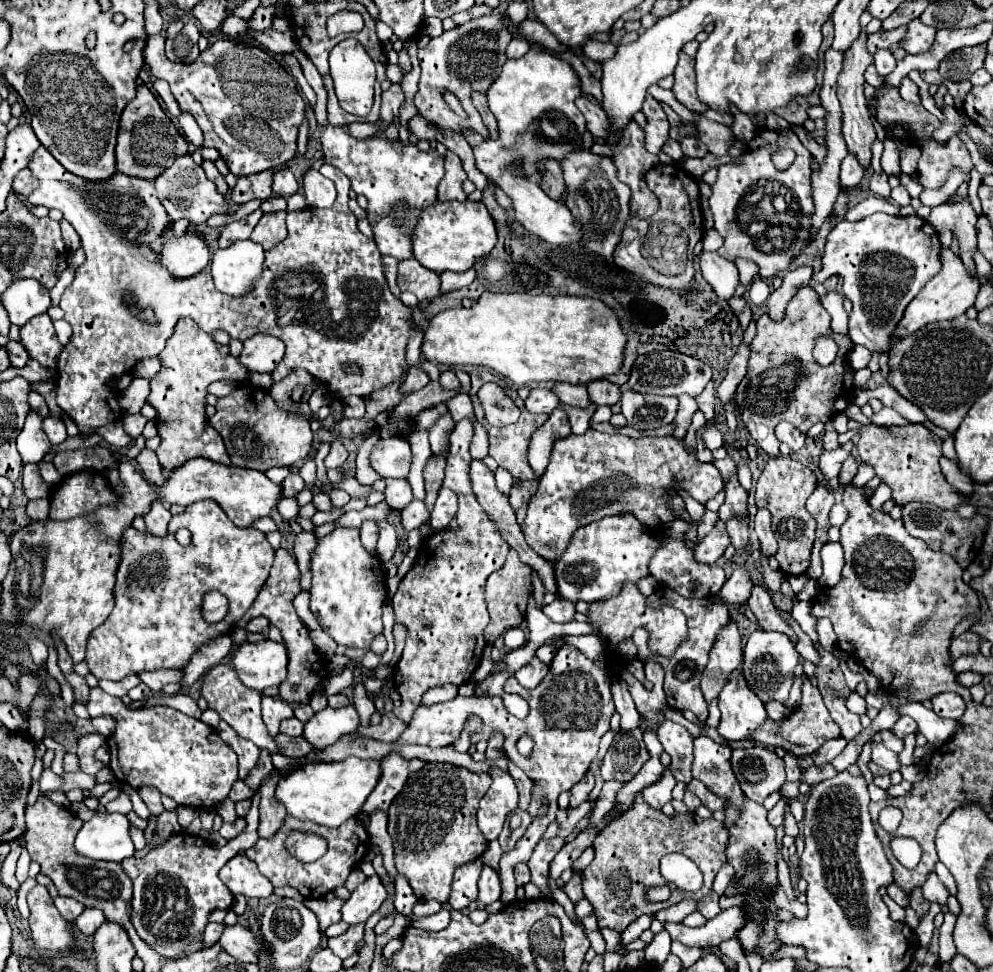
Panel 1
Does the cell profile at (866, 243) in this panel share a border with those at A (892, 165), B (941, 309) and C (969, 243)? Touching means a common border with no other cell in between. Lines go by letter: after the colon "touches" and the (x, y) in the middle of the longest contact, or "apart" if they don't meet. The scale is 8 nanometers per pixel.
A: apart
B: touches (918, 292)
C: touches (932, 226)

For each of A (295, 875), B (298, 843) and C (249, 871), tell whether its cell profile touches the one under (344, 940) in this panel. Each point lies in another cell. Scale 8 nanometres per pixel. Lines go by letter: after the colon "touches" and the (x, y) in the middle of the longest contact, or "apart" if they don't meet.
A: apart
B: apart
C: apart

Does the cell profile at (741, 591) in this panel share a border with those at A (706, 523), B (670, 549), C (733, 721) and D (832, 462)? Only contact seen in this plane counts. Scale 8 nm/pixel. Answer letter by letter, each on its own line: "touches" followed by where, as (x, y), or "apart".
A: apart
B: touches (720, 588)
C: apart
D: apart

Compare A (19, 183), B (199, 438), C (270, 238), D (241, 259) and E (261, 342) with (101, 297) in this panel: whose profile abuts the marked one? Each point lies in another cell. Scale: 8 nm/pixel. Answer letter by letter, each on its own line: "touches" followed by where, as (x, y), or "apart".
A: touches (38, 181)
B: touches (176, 324)
C: touches (286, 236)
D: touches (247, 293)
E: touches (278, 339)

